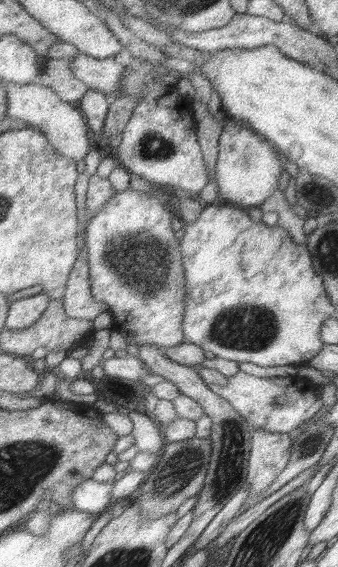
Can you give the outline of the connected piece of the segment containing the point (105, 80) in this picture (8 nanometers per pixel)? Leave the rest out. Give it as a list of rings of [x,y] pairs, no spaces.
[[[78,54],[68,60],[70,60],[70,68],[72,68],[74,76],[80,82],[88,84],[90,90],[104,92],[110,100],[114,100],[118,96],[118,92],[120,92],[118,80],[122,78],[124,68],[114,62],[114,56],[104,58],[104,60],[96,60],[92,56]]]

